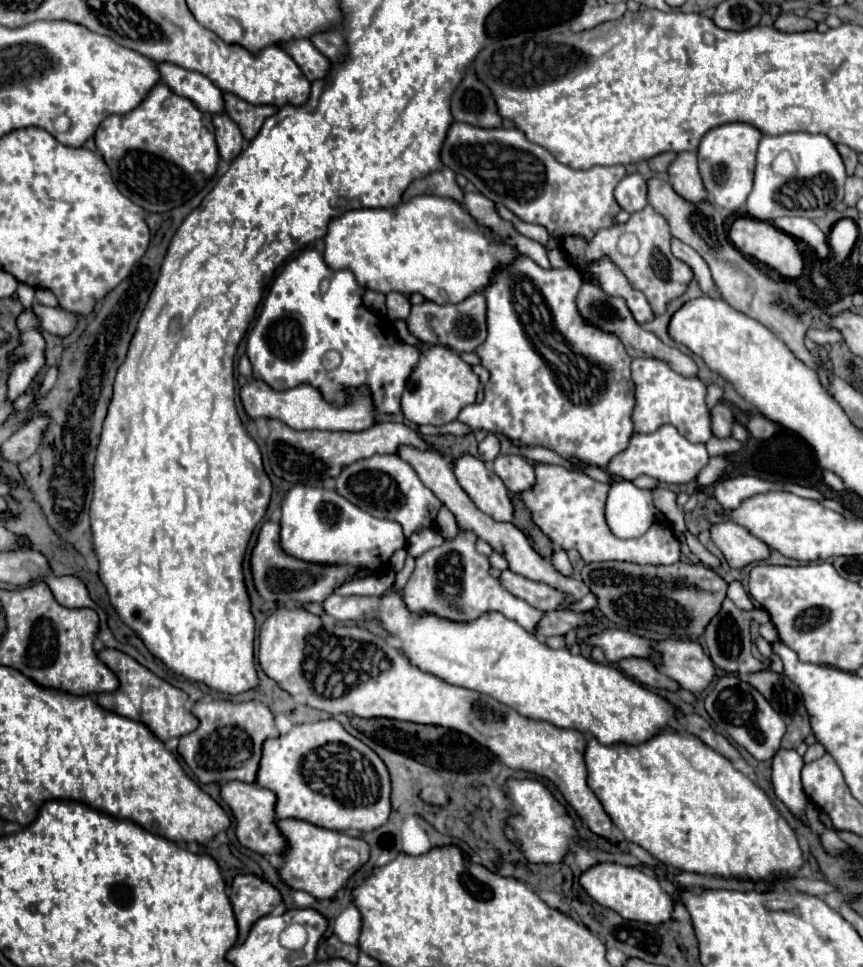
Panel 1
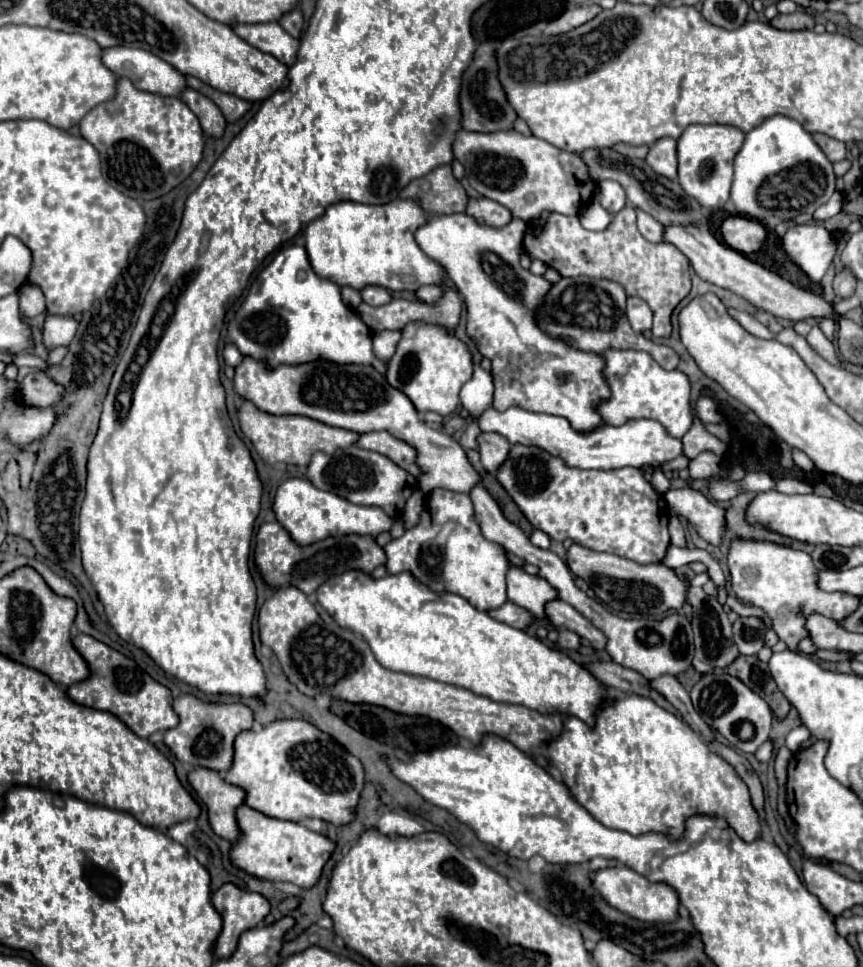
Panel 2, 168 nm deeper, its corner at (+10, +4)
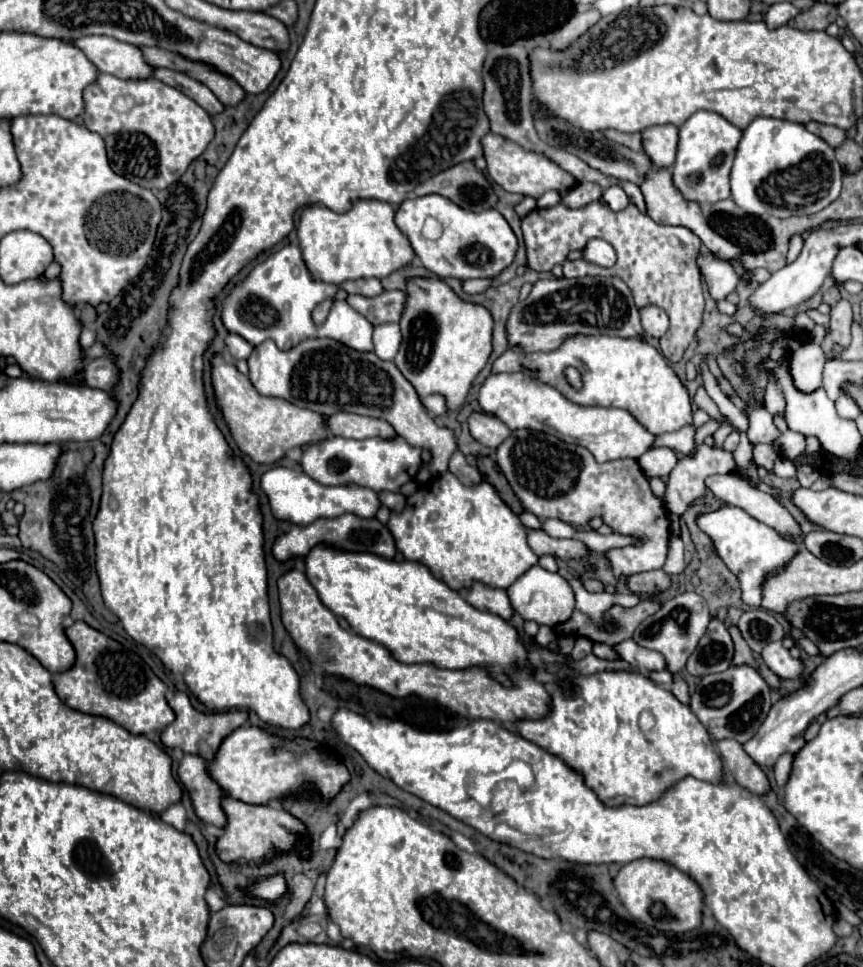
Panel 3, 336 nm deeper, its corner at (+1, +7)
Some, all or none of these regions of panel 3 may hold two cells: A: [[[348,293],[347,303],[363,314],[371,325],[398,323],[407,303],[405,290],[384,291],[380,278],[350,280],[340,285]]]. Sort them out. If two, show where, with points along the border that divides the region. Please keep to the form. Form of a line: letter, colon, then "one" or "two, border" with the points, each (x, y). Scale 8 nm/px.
A: two, border (383, 290), (373, 297), (357, 293), (348, 295)

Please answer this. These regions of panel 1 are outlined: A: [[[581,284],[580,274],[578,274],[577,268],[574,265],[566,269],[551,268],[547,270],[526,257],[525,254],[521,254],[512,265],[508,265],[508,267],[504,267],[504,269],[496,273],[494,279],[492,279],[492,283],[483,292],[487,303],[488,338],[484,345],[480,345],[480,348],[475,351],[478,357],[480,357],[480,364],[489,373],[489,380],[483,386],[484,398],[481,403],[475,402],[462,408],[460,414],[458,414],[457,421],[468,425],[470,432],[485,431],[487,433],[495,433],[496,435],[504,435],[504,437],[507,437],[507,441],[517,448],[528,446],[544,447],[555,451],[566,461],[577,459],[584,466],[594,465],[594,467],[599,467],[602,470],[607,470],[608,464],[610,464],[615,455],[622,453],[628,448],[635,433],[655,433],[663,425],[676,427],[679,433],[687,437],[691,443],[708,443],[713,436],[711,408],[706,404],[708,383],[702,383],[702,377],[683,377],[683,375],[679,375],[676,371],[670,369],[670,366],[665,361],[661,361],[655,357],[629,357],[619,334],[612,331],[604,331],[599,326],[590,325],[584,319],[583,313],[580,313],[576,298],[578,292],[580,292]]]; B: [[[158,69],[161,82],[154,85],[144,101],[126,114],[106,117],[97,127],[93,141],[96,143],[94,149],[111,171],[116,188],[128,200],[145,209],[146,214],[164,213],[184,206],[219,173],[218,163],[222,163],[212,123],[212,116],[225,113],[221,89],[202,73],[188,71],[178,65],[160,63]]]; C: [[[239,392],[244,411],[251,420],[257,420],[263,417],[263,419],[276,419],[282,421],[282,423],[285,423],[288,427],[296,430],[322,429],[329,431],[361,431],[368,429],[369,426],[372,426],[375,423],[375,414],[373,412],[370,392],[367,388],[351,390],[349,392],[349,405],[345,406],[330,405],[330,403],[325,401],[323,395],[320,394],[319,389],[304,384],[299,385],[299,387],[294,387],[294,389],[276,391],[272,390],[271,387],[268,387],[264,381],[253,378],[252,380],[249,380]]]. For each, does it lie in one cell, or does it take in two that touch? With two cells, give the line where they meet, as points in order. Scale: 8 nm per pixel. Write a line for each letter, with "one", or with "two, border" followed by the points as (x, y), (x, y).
A: two, border (633, 358), (630, 373), (634, 386), (635, 404), (631, 418), (636, 432)
B: two, border (161, 82), (176, 93), (185, 96), (203, 112), (211, 116)
C: one

